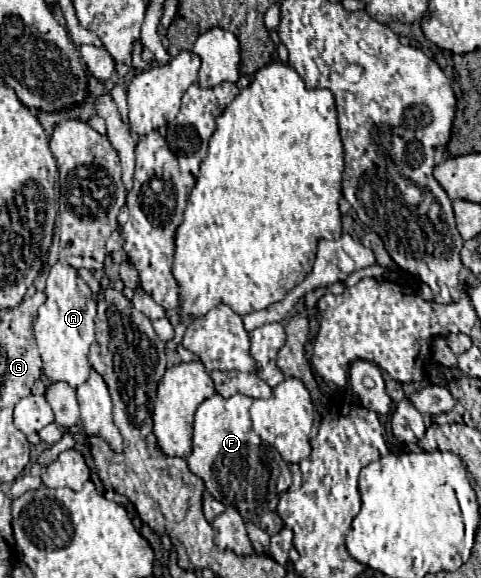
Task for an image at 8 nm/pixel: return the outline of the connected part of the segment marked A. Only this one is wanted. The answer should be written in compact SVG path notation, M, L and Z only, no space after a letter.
M54 264L46 282L46 302L38 308L38 318L34 322L34 336L42 356L42 370L50 382L66 382L72 388L84 384L90 376L88 350L94 344L94 316L96 302L84 280L76 276L76 270L66 264Z

